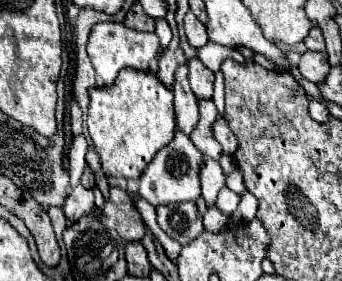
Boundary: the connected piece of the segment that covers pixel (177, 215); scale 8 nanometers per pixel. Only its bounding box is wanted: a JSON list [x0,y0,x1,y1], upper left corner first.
[156,203,204,245]

